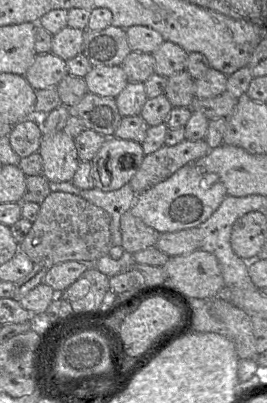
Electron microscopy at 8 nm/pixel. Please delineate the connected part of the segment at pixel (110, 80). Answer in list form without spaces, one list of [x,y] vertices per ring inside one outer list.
[[[121,65],[95,66],[84,77],[84,80],[88,92],[115,98],[129,83]]]

